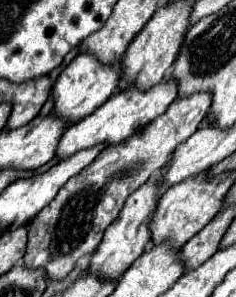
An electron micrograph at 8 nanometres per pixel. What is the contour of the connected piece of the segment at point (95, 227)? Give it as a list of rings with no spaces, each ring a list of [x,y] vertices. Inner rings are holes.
[[[206,92],[174,100],[158,120],[140,132],[140,136],[134,136],[128,144],[120,144],[120,148],[104,148],[80,174],[72,176],[56,198],[28,224],[28,244],[22,264],[28,270],[46,270],[48,280],[64,280],[82,256],[96,250],[104,230],[116,220],[126,198],[168,162],[176,144],[198,130],[208,114],[210,102],[212,98]]]

